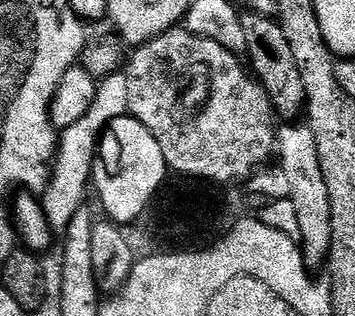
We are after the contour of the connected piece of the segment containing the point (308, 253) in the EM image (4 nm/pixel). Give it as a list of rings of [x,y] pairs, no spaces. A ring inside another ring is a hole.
[[[288,123],[279,130],[278,165],[282,171],[286,171],[287,181],[290,182],[290,200],[294,203],[298,224],[302,227],[299,244],[302,246],[304,261],[309,270],[316,271],[319,265],[323,266],[327,262],[328,252],[331,250],[330,194],[326,192],[322,163],[318,163],[318,143],[307,124]]]

